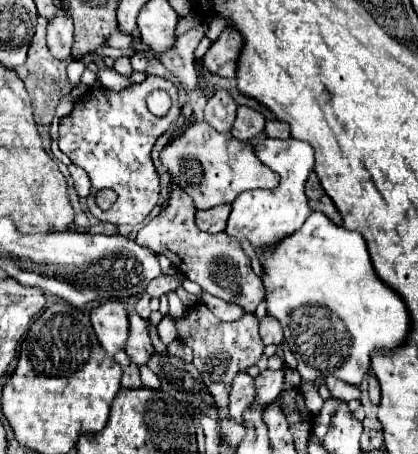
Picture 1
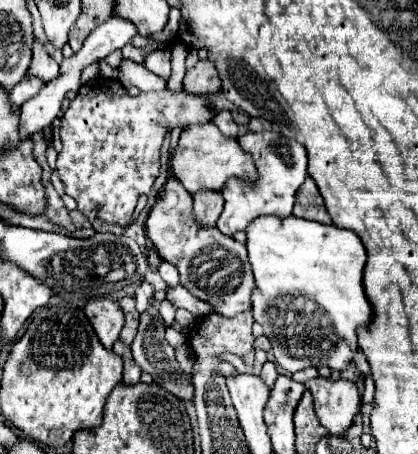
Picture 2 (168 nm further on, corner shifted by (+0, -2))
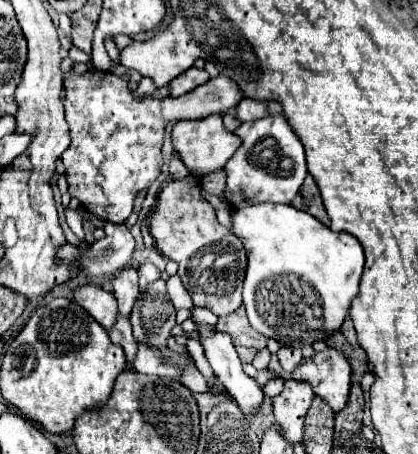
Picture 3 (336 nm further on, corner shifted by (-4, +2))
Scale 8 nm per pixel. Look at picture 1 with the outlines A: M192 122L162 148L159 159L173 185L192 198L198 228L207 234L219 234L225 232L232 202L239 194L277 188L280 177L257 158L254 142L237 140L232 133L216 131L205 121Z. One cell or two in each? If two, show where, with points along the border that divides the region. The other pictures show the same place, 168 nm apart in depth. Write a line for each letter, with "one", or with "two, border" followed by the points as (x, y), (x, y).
A: two, border (230, 205), (221, 203), (207, 209), (195, 211)

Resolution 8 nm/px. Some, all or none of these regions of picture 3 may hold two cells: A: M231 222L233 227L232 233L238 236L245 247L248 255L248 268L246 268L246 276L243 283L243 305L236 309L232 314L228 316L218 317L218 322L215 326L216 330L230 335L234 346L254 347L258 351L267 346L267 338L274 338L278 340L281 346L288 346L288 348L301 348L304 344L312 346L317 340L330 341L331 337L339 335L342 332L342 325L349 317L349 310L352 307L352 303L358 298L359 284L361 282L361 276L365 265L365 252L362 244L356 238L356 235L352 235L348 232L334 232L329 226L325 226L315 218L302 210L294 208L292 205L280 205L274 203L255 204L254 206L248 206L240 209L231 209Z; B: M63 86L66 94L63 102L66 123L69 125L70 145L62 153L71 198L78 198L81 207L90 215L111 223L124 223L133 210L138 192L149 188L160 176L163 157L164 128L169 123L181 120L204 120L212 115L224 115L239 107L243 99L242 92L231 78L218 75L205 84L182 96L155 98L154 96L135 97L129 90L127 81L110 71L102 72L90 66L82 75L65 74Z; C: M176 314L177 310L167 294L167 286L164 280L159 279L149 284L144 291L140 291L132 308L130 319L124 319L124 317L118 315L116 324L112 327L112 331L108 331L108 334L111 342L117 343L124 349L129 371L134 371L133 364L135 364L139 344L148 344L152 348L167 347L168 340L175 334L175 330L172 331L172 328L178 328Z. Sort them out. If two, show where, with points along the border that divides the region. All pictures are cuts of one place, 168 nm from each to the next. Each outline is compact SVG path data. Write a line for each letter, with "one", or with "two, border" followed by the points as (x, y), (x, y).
A: two, border (243, 305), (249, 323), (266, 338)
B: one
C: two, border (129, 319), (132, 335), (139, 343)

